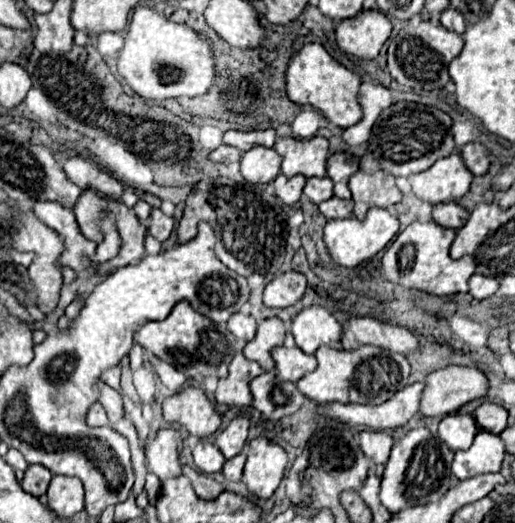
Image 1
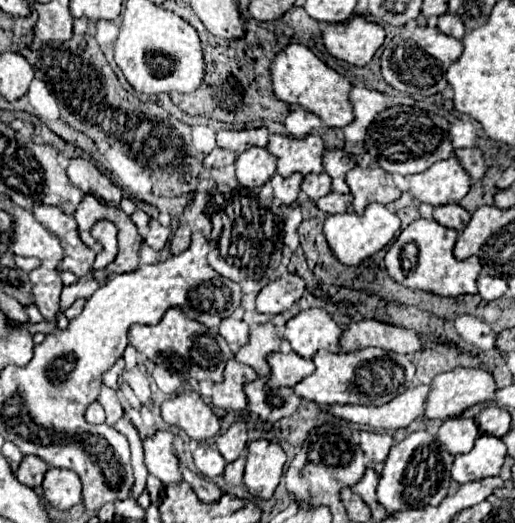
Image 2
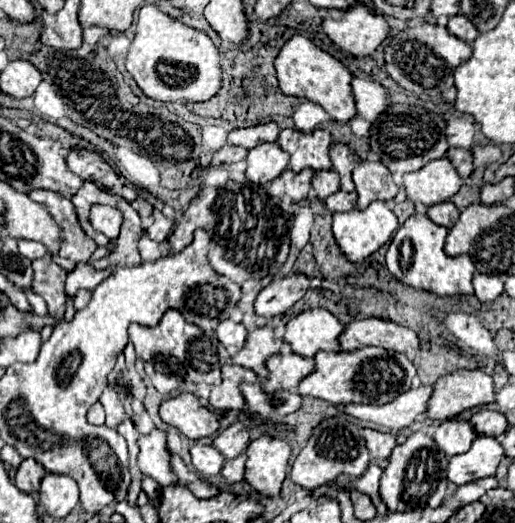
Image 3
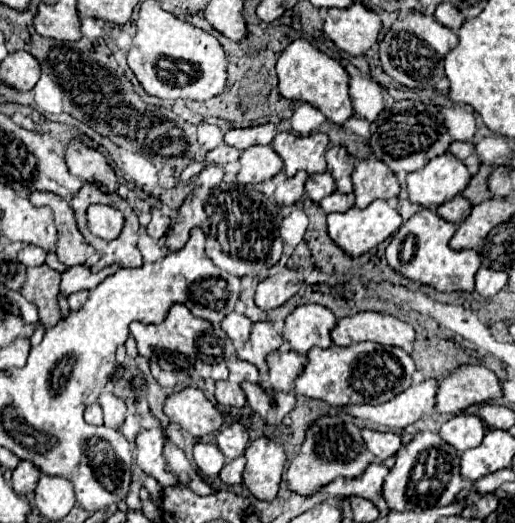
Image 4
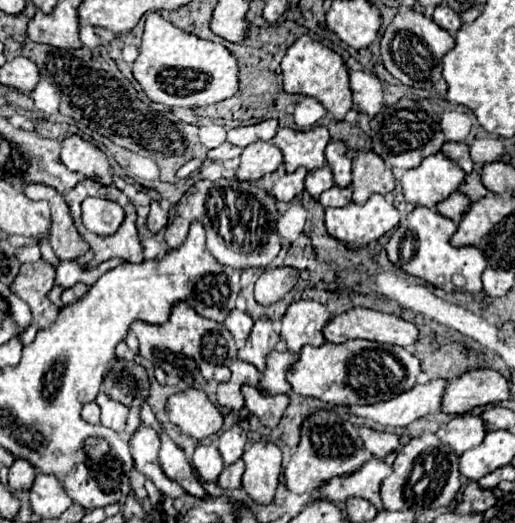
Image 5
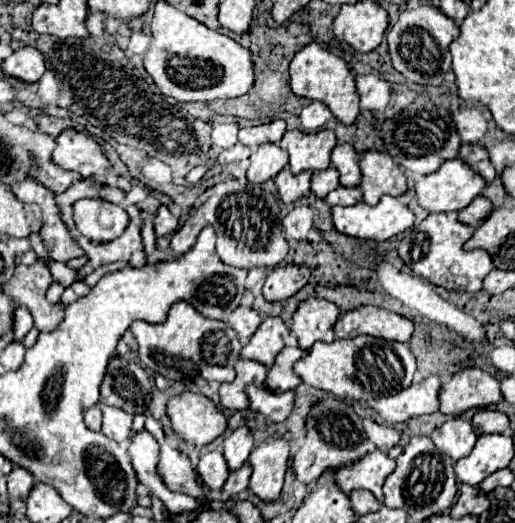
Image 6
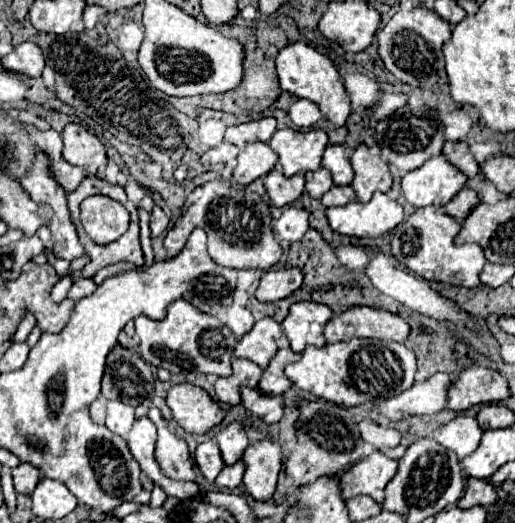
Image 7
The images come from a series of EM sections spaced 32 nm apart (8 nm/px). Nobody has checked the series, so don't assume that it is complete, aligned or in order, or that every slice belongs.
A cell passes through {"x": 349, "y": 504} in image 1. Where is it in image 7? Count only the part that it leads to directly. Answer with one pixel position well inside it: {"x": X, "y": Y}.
{"x": 360, "y": 509}

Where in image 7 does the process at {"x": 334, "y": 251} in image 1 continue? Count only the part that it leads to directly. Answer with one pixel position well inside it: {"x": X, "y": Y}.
{"x": 381, "y": 214}

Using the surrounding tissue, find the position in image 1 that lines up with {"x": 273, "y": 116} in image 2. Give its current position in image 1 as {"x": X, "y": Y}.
{"x": 282, "y": 117}

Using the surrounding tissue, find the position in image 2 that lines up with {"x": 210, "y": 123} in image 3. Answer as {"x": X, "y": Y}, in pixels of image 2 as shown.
{"x": 199, "y": 121}

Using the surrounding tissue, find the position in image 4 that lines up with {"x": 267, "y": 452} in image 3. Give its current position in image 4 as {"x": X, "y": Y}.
{"x": 265, "y": 455}

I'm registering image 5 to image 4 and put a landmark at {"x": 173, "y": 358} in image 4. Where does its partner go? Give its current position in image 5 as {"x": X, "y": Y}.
{"x": 177, "y": 360}

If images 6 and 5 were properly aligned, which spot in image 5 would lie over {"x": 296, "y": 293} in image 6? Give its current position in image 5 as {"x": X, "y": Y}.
{"x": 285, "y": 294}

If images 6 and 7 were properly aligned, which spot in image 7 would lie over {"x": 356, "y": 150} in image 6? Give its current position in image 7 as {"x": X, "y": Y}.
{"x": 348, "y": 150}

